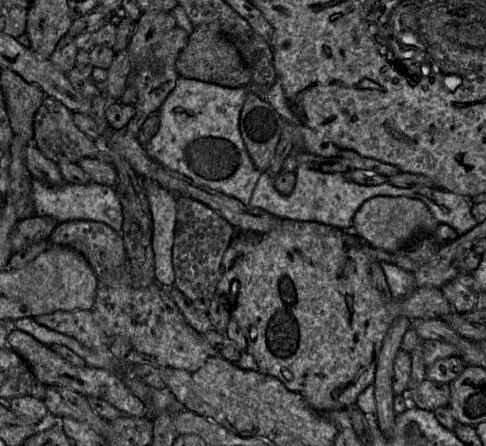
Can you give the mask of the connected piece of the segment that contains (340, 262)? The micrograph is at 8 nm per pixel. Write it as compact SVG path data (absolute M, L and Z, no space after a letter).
M281 219L280 223L273 228L270 232L261 234L261 235L252 235L252 234L244 234L244 233L237 233L235 237L232 239L229 247L225 251L222 261L221 261L221 278L217 284L216 294L220 296L226 296L227 298L227 309L230 312L231 319L235 320L239 327L241 328L246 340L247 340L247 350L249 351L253 357L255 358L258 366L259 371L264 374L268 374L270 376L273 376L277 378L282 384L290 391L299 393L304 397L304 399L307 401L307 403L316 411L320 413L325 413L329 411L334 410L344 410L352 405L356 404L357 397L359 394L364 391L369 385L374 385L375 380L375 373L376 373L376 367L379 361L381 348L383 344L384 337L392 325L392 323L401 316L407 317L411 321L416 320L426 320L426 319L442 319L444 320L445 317L447 317L452 312L452 307L449 303L449 301L445 298L440 288L435 288L431 286L424 286L421 288L415 288L409 295L407 295L405 298L402 299L392 299L390 301L386 301L382 298L381 293L379 290L375 287L371 280L371 274L370 274L370 264L372 261L378 260L378 261L387 261L391 263L391 260L388 259L388 255L386 254L386 251L378 248L371 247L367 243L365 243L360 237L358 237L353 231L350 230L342 230L330 225L321 224L318 222L301 222L297 220L291 220L291 219Z

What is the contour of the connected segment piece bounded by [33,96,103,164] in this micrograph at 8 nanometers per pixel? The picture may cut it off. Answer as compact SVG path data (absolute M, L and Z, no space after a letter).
M46 96L34 117L34 143L56 163L75 163L83 158L96 158L103 149L100 144L81 132L73 121L73 112L61 102Z

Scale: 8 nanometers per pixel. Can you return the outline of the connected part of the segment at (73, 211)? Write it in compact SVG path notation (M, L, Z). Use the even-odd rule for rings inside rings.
M33 178L32 197L36 216L50 216L60 223L75 220L95 221L106 224L122 234L122 206L113 187L94 182L84 185L64 183L60 186L51 186Z

